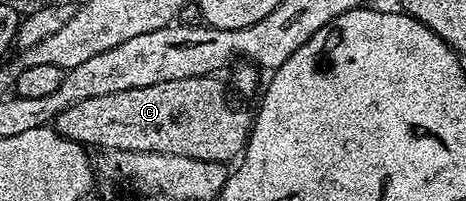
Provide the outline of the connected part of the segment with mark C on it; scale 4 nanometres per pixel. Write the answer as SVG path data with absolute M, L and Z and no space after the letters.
M201 75L200 77L188 77L176 81L160 81L160 85L152 85L151 87L124 89L116 93L108 93L104 97L88 97L84 101L72 103L68 109L64 109L56 116L56 130L62 137L70 139L72 142L83 143L90 149L101 149L103 151L155 151L156 153L168 153L176 157L192 157L200 161L216 161L217 163L229 164L230 159L237 160L246 149L246 140L250 138L252 115L251 112L248 113L244 108L237 107L233 103L235 100L232 98L227 84L223 80L222 83L218 80L218 77Z

